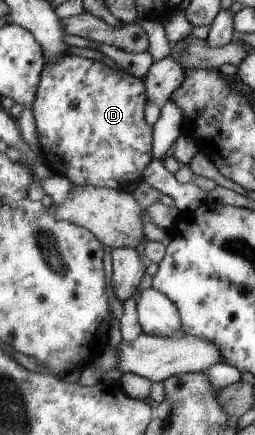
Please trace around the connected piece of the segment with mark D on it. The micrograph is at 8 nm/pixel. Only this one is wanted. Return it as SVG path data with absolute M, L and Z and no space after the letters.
M68 53L45 63L36 102L31 111L35 117L38 142L43 159L54 174L65 175L76 185L123 190L142 182L144 171L152 162L153 127L145 123L145 85L137 77L111 69L101 61L91 61Z

